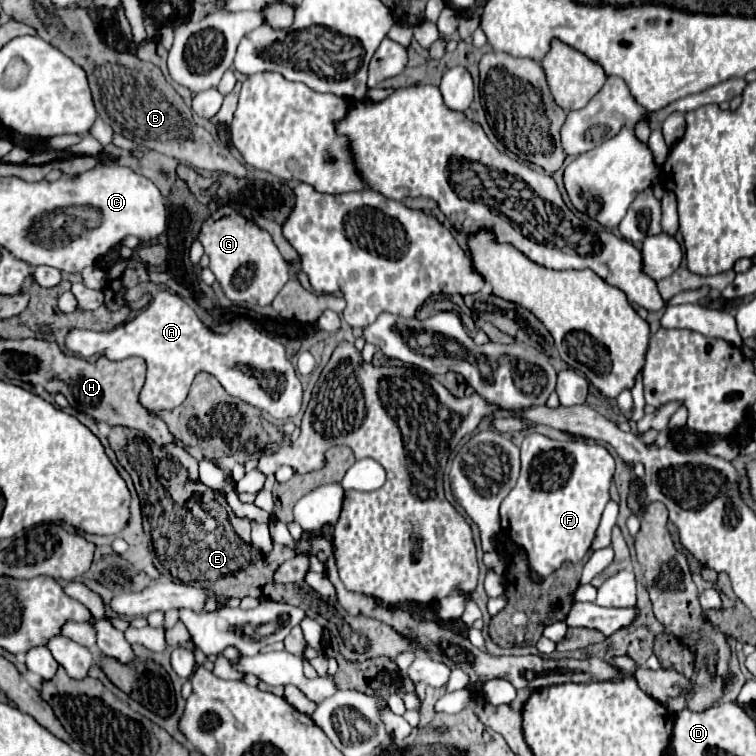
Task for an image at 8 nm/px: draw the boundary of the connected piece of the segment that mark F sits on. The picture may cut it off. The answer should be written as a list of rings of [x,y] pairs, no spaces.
[[[528,433],[520,445],[520,461],[522,461],[522,469],[520,469],[520,477],[518,477],[518,483],[516,487],[508,493],[508,497],[502,501],[500,505],[500,525],[502,525],[502,531],[508,535],[510,541],[514,541],[520,549],[524,549],[526,557],[528,557],[528,565],[532,571],[536,571],[540,577],[548,577],[550,573],[554,573],[556,569],[562,567],[564,561],[570,561],[570,563],[578,563],[590,549],[592,545],[592,539],[596,535],[596,529],[598,529],[598,523],[600,523],[600,517],[602,517],[602,511],[606,507],[606,503],[610,501],[610,483],[612,483],[612,475],[614,475],[614,457],[612,453],[596,443],[596,441],[554,441],[550,437],[544,437],[540,433]]]

